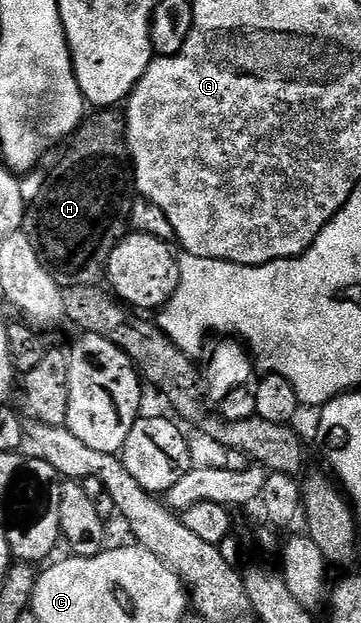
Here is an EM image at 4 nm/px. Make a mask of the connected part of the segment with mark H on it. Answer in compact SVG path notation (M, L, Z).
M101 108L96 112L90 113L82 121L81 125L77 127L77 133L73 135L68 146L69 151L58 160L57 167L53 170L53 175L50 173L46 177L44 186L36 191L34 198L37 199L34 202L32 200L31 205L26 209L23 230L33 241L33 246L37 249L37 255L40 256L41 263L48 268L49 273L61 283L62 287L95 286L106 277L111 252L115 252L117 245L125 239L126 234L130 233L131 230L129 221L131 220L131 208L135 197L135 179L133 177L133 157L129 155L129 141L125 135L124 113L118 112L113 108Z

